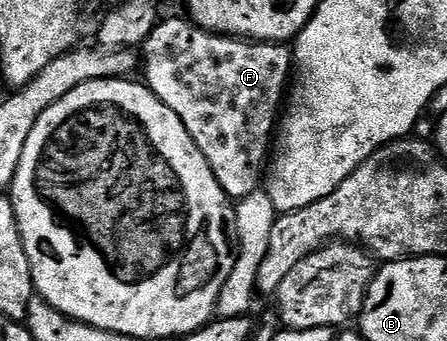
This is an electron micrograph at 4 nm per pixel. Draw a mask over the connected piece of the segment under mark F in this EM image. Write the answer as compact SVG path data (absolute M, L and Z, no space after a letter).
M186 18L183 20L163 19L140 46L140 68L143 73L146 71L146 77L144 77L146 87L152 90L152 94L156 94L156 98L160 98L160 102L164 102L164 106L168 106L168 110L176 110L176 118L180 118L180 122L184 122L184 130L188 130L188 134L192 134L192 142L196 142L196 146L200 146L200 154L204 154L204 158L208 160L212 174L216 174L216 182L220 182L220 186L229 194L231 201L240 201L248 194L258 190L264 180L264 169L268 164L272 137L275 135L276 125L280 120L280 109L283 107L284 97L288 92L288 81L292 76L291 49L286 44L269 44L267 40L215 36L212 32L197 28L193 22Z

